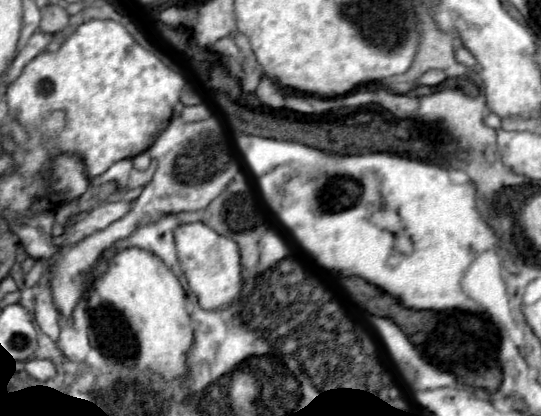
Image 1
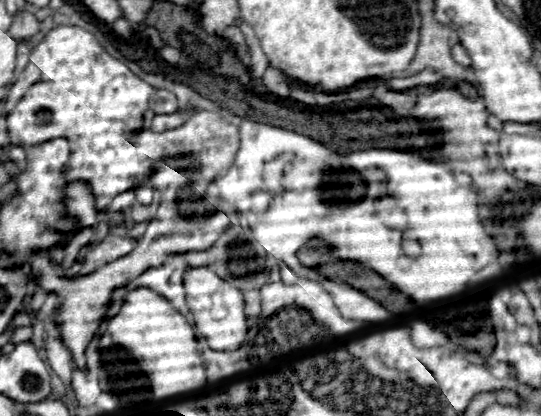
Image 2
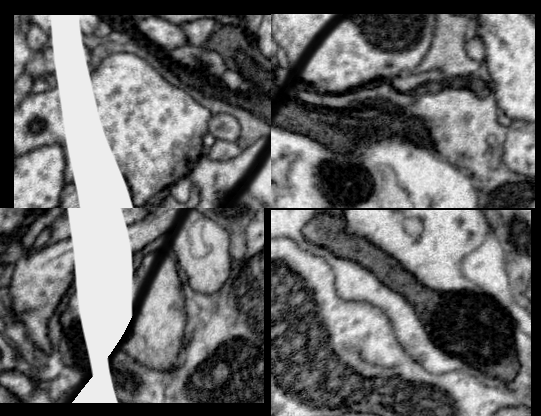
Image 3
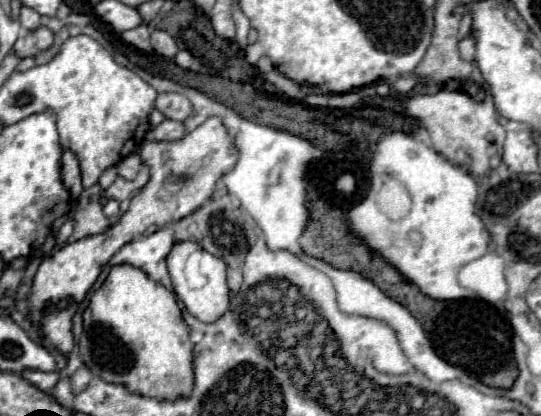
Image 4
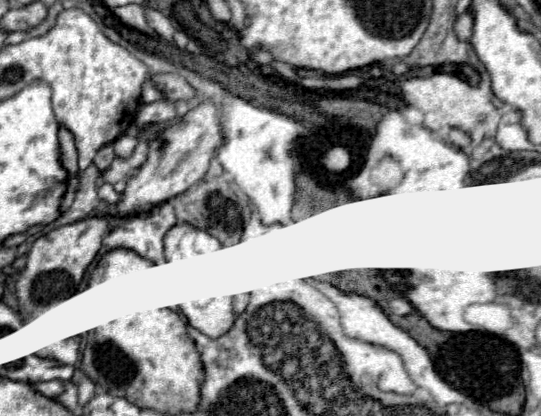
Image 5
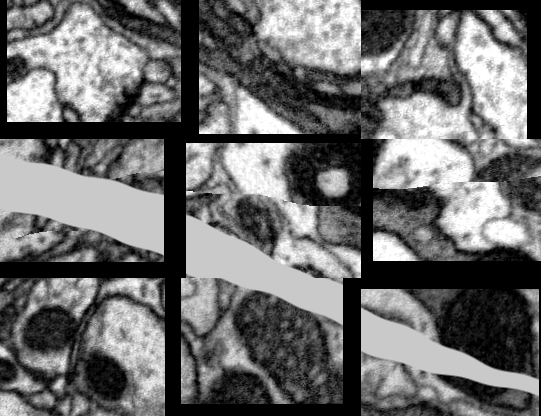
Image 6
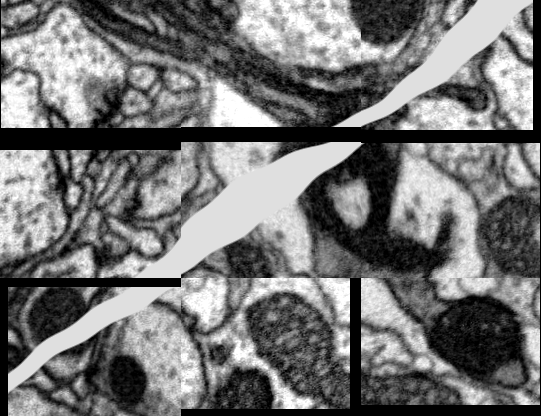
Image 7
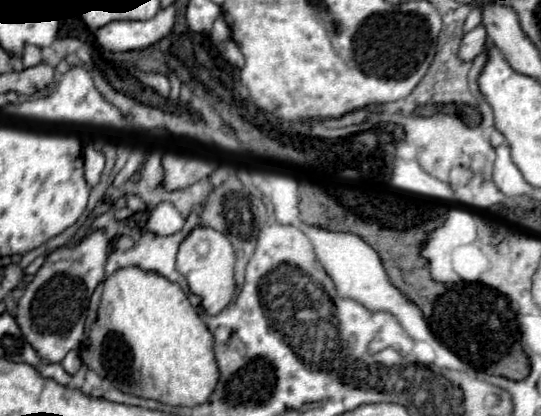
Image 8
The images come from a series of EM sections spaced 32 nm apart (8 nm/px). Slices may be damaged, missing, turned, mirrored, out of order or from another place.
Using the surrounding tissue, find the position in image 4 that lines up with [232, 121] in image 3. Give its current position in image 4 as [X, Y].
[181, 100]

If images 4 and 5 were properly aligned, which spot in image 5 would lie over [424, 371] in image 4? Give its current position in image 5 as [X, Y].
[430, 393]

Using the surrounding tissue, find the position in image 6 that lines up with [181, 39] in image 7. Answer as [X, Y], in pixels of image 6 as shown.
[208, 46]

